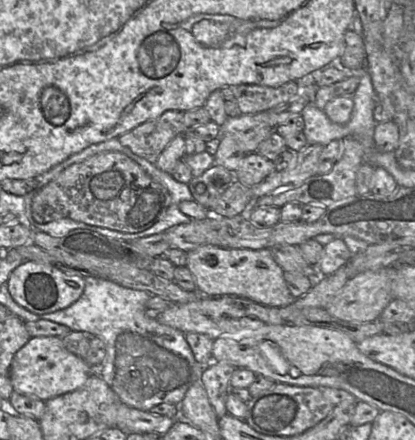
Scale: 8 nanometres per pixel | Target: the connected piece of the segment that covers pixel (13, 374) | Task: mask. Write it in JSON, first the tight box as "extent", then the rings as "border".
{"extent":[9,336,91,402],"border":[[[54,336],[31,337],[15,353],[9,373],[14,391],[44,402],[81,388],[91,376],[85,360],[69,352],[62,338]]]}

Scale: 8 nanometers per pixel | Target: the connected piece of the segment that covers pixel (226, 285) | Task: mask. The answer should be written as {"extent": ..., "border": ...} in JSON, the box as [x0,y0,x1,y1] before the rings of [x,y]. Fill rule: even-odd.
{"extent":[186,245,293,307],"border":[[[203,245],[187,252],[186,267],[194,277],[198,292],[207,297],[238,296],[268,307],[285,307],[293,300],[284,280],[284,271],[273,259],[270,249]]]}

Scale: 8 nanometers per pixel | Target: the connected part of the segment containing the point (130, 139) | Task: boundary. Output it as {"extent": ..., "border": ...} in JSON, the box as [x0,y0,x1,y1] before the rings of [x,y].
{"extent":[119,111,184,164],"border":[[[167,111],[155,120],[145,122],[134,129],[120,135],[119,142],[129,148],[135,155],[155,164],[166,146],[177,136],[184,136],[184,112]]]}

